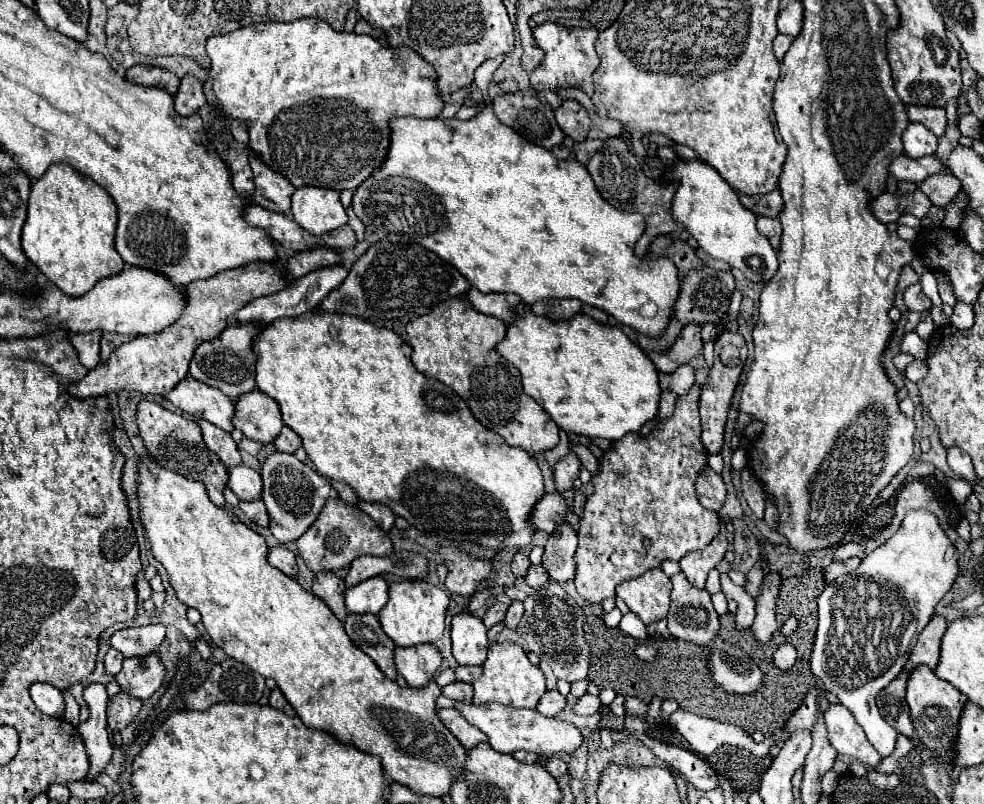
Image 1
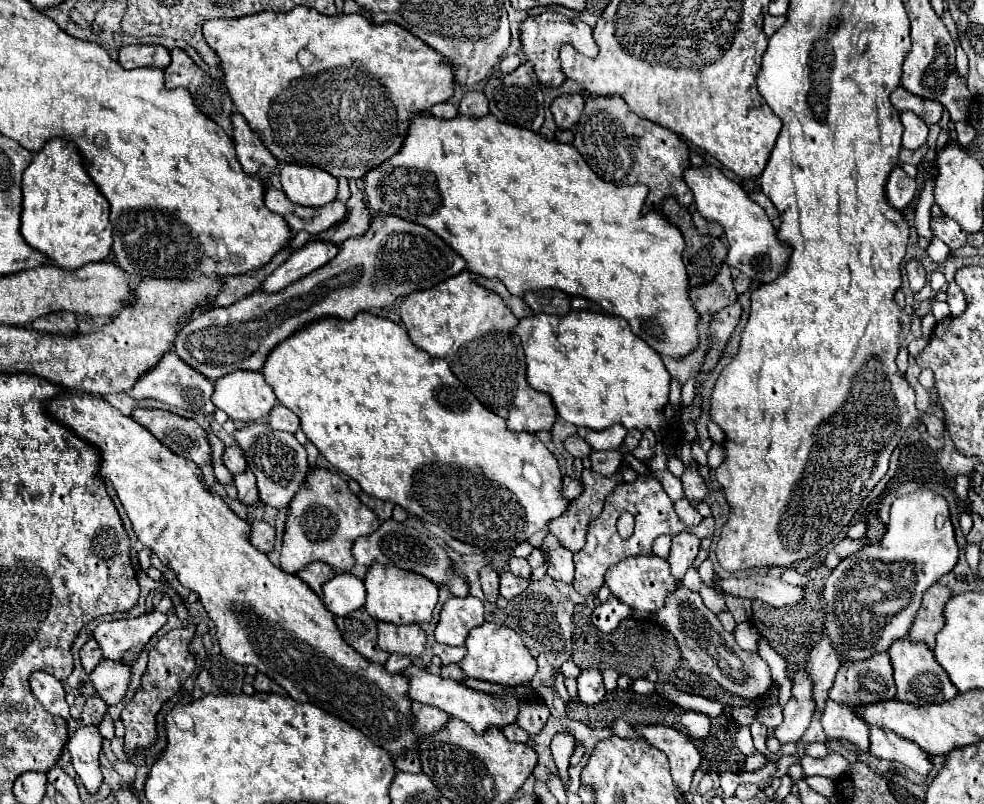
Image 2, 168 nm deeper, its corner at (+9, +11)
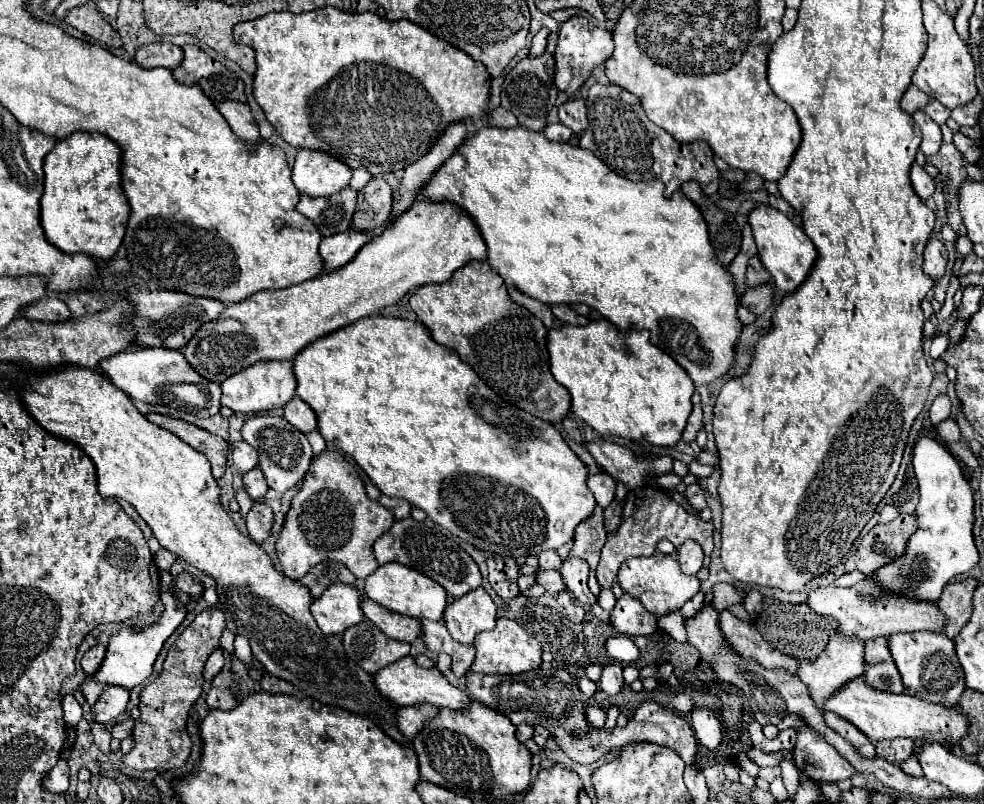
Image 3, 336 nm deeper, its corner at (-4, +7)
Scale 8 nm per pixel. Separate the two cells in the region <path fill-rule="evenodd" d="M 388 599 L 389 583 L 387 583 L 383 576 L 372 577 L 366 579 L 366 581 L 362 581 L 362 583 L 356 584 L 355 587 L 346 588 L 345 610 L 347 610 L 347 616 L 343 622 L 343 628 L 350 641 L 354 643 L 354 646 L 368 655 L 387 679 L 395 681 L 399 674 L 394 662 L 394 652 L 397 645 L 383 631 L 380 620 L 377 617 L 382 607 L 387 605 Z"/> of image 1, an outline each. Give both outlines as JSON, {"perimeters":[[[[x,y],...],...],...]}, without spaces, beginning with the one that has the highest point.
{"perimeters":[[[[376,576],[355,587],[346,588],[345,610],[347,614],[377,615],[389,599],[389,583],[383,576]]],[[[347,614],[343,628],[354,646],[368,655],[387,679],[395,681],[399,674],[394,662],[397,645],[383,631],[377,615]]]]}

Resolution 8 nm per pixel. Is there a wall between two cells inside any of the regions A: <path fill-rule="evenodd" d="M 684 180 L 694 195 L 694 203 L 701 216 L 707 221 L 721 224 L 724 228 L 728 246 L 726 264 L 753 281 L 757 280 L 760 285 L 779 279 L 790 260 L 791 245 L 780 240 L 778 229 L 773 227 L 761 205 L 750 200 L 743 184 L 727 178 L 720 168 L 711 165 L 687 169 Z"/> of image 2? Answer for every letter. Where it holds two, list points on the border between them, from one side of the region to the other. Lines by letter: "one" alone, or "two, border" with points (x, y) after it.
A: one

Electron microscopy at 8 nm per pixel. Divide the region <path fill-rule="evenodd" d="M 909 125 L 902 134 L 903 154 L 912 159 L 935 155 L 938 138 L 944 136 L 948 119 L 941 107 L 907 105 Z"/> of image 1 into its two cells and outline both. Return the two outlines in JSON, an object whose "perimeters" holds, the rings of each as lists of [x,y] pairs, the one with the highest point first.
{"perimeters":[[[[907,105],[905,108],[909,122],[924,125],[937,138],[944,136],[948,123],[944,108],[919,105]]],[[[911,122],[902,134],[902,141],[903,154],[912,159],[935,155],[939,143],[932,131],[920,123]]]]}

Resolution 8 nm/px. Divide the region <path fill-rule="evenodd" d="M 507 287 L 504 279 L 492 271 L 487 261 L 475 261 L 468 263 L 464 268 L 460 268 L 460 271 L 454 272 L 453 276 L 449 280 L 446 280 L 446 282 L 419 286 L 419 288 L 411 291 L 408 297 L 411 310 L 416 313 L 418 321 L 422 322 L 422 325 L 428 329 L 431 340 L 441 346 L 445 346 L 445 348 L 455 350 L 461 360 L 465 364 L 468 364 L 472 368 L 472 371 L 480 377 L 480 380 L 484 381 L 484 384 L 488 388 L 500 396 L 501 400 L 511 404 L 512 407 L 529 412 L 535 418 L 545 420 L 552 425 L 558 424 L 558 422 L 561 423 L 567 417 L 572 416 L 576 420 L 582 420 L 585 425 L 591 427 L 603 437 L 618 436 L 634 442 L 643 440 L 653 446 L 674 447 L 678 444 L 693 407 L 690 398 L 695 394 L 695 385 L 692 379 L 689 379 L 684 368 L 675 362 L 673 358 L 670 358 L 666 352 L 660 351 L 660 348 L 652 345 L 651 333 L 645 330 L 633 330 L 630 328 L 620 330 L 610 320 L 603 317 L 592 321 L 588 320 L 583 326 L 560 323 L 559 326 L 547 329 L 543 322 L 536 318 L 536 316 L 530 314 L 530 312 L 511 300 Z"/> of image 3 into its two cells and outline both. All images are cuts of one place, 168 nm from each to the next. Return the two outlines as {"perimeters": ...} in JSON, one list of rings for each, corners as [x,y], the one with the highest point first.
{"perimeters":[[[[475,261],[454,272],[446,282],[419,286],[411,291],[408,297],[411,310],[416,313],[418,321],[428,329],[431,340],[455,350],[461,360],[468,364],[501,400],[552,425],[561,423],[571,416],[571,396],[564,386],[557,384],[550,372],[546,348],[547,328],[536,316],[511,300],[507,287],[504,279],[492,271],[487,261]]],[[[598,318],[596,320],[588,320],[583,326],[560,323],[559,326],[547,329],[546,335],[546,348],[549,355],[550,372],[552,377],[557,382],[568,390],[571,396],[571,416],[576,420],[582,420],[585,425],[594,429],[603,437],[618,436],[630,441],[648,442],[653,446],[676,446],[682,436],[682,431],[686,427],[688,417],[693,407],[693,403],[690,401],[693,394],[695,394],[695,385],[692,379],[689,379],[687,372],[682,368],[673,358],[670,358],[664,351],[660,351],[660,348],[652,345],[651,333],[645,330],[633,330],[627,328],[627,330],[620,330],[616,325],[612,324],[610,320],[606,318]]]]}

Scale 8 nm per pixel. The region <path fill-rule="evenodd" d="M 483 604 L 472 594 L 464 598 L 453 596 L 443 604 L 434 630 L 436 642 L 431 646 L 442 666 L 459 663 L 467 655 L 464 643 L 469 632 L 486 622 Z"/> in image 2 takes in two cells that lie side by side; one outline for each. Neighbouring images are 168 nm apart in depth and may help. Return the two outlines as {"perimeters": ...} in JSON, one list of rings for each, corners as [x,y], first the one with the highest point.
{"perimeters":[[[[472,594],[447,599],[435,626],[435,641],[449,646],[464,645],[472,630],[485,623],[484,603]]],[[[437,641],[431,646],[434,656],[441,658],[442,666],[448,666],[448,664],[459,663],[459,661],[467,655],[464,645],[461,646],[449,646],[440,644]]]]}

